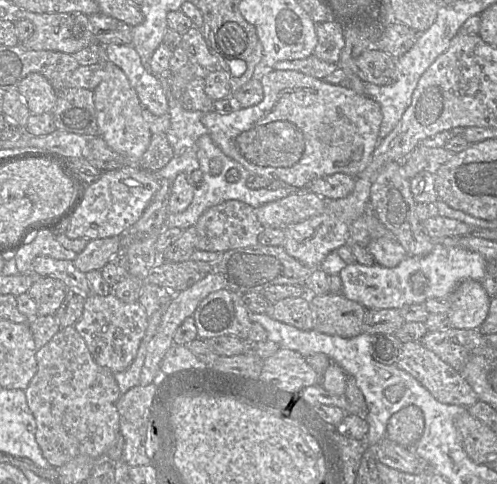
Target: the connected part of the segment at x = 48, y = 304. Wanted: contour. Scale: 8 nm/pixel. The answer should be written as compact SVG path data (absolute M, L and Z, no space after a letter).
M51 276L36 277L28 290L29 296L36 302L37 314L55 315L67 295L65 284Z

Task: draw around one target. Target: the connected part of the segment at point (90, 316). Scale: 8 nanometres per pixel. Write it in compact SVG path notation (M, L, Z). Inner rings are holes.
M112 292L107 296L86 295L83 313L74 328L84 339L94 361L111 371L125 371L136 357L145 335L148 317L138 301L125 303Z

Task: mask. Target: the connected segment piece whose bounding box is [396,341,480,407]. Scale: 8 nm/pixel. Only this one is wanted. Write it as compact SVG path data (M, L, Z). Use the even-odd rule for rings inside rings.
M419 341L402 344L396 365L418 380L438 401L444 404L470 407L478 402L479 396L462 374L443 361L434 352L424 347Z

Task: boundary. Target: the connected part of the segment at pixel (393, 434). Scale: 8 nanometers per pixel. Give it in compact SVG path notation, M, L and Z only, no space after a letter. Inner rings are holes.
M408 405L394 413L387 423L387 438L397 444L414 449L424 432L424 415L415 405Z

